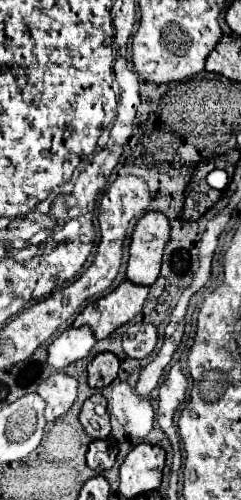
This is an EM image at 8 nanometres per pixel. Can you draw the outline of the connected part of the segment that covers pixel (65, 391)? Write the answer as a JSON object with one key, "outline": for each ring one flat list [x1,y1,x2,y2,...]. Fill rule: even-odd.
{"outline":[[52,374,38,386,38,394,46,400,46,418,48,422,54,422,56,418,64,416,76,396,78,396,78,380,68,374]]}

